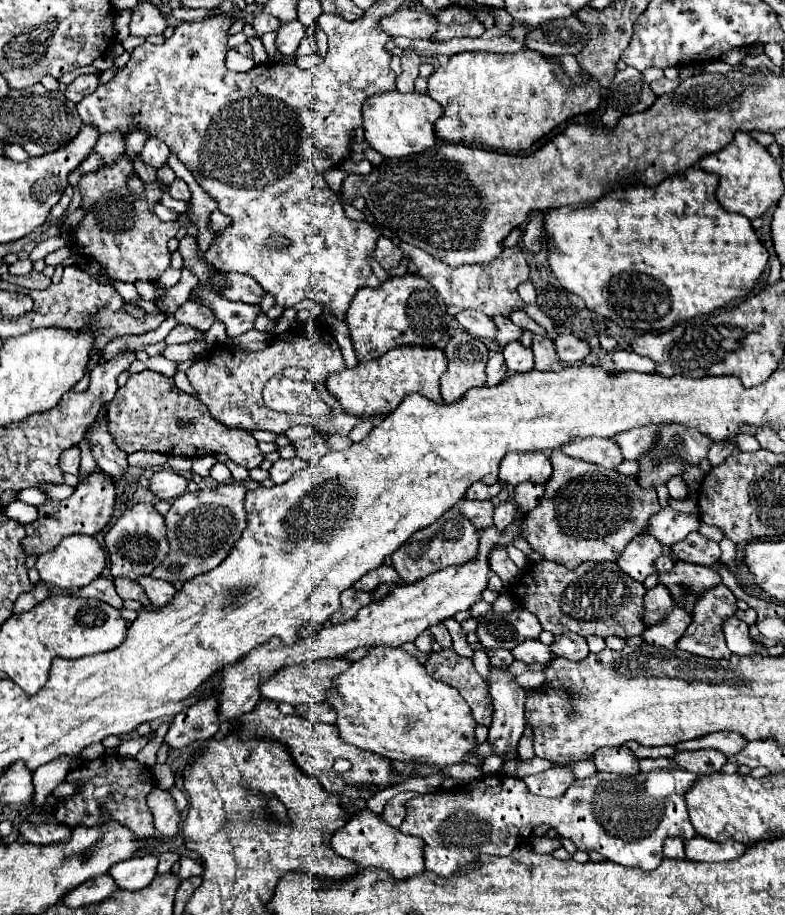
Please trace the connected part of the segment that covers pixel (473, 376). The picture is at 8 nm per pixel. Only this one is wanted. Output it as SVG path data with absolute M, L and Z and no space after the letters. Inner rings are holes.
M458 333L448 341L444 353L448 357L448 369L442 375L440 391L446 403L460 399L470 387L482 387L486 383L486 343L468 333Z

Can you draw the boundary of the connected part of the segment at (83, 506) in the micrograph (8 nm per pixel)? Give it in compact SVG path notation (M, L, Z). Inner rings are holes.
M92 471L88 477L84 477L78 483L70 499L66 501L48 499L46 503L38 505L38 519L26 525L26 539L22 541L26 555L42 555L46 551L52 551L54 547L58 547L58 543L64 537L74 533L84 533L84 535L100 533L110 523L114 505L116 505L114 481L102 471Z

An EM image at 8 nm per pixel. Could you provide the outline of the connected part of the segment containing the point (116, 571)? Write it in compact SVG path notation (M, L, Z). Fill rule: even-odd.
M138 503L126 509L124 515L110 527L110 531L104 537L104 545L110 555L112 577L126 577L138 581L138 577L150 575L152 569L158 567L168 553L164 517L152 505Z

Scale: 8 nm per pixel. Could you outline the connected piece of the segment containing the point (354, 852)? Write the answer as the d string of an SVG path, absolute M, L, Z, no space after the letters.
M362 809L350 817L350 821L332 835L332 849L346 859L352 859L360 869L382 867L396 879L408 879L424 871L424 843L412 835L402 835L396 827L388 825L382 815L372 809Z

